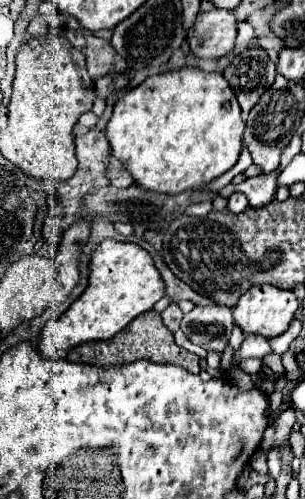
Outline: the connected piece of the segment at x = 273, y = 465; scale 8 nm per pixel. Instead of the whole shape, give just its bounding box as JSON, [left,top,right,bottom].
[268,450,282,478]

